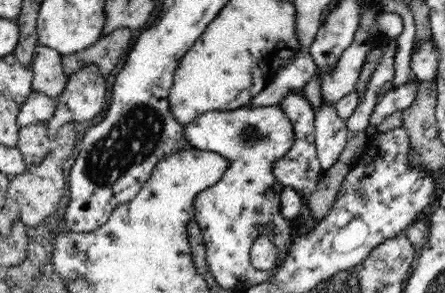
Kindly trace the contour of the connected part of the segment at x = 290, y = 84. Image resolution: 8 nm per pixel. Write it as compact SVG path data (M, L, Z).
M304 47L285 65L284 69L278 71L274 79L266 85L246 106L250 109L258 107L279 106L280 101L288 93L303 93L304 87L312 77L317 75L318 68L309 50Z

